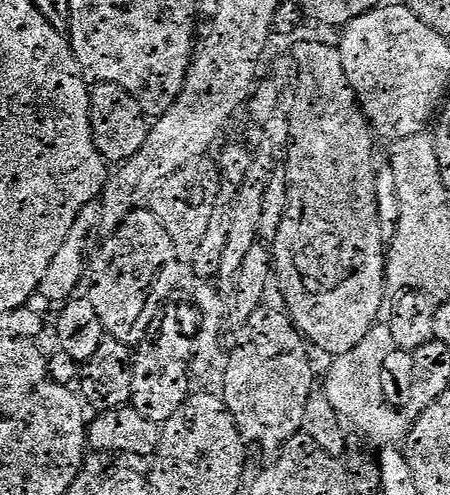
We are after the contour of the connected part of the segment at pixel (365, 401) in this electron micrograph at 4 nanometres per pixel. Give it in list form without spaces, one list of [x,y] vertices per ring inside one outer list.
[[[375,324],[368,336],[364,336],[364,340],[360,340],[360,344],[352,348],[352,352],[344,352],[331,361],[334,363],[326,374],[324,392],[343,423],[375,443],[401,443],[408,433],[407,419],[395,407],[390,406],[388,400],[384,400],[384,388],[380,384],[384,359],[393,350],[394,341],[389,325]]]

